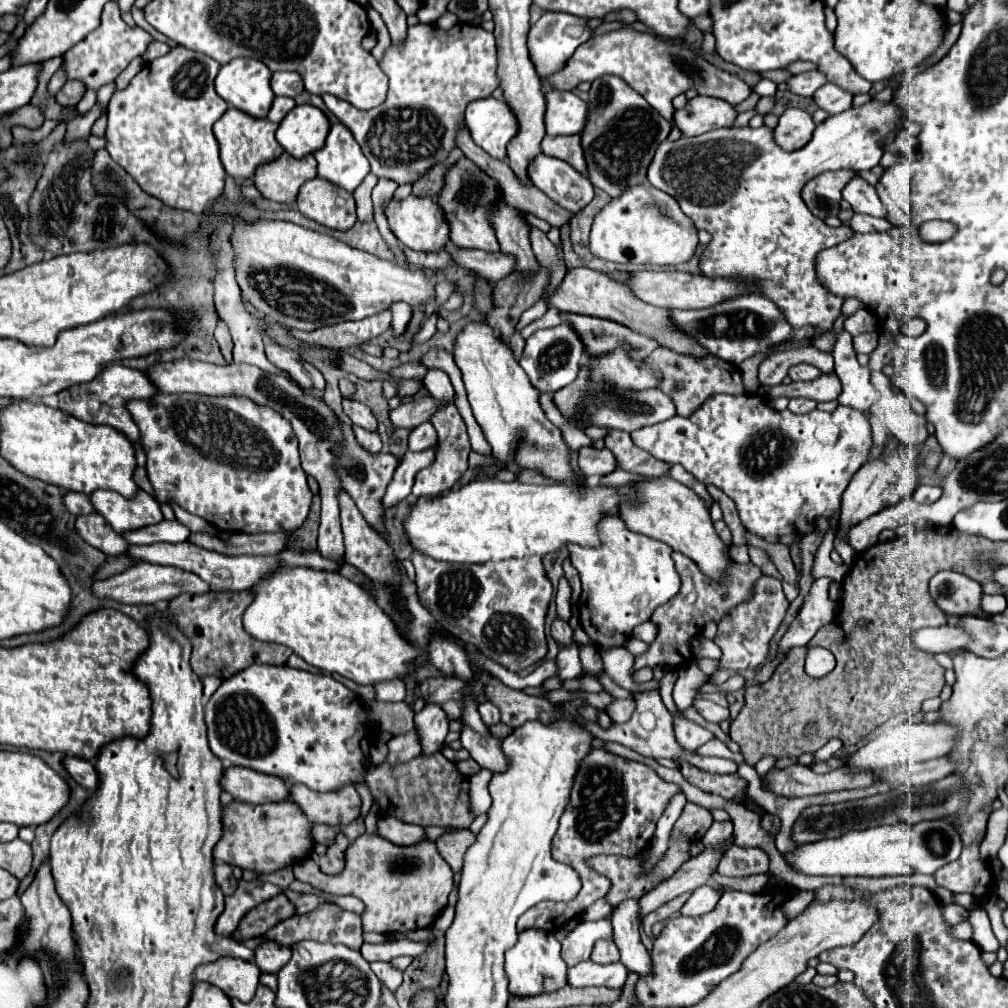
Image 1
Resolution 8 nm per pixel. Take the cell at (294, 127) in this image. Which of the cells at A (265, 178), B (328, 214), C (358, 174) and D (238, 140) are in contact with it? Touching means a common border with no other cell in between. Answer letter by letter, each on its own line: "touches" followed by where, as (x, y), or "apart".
A: touches (296, 157)
B: apart
C: touches (324, 141)
D: touches (276, 139)

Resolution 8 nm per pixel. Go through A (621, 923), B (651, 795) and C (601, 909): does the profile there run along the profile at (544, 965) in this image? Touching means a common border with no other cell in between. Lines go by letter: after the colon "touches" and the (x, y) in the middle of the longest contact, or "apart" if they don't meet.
A: apart
B: touches (536, 930)
C: apart

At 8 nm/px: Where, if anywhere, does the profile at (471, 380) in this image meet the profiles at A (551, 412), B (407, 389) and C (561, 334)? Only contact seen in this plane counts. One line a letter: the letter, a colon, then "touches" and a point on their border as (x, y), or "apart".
A: touches (544, 413)
B: apart
C: touches (526, 374)

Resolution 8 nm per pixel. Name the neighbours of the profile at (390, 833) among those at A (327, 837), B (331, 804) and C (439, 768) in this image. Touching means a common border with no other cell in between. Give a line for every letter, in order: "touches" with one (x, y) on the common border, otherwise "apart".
A: apart
B: apart
C: touches (403, 821)

